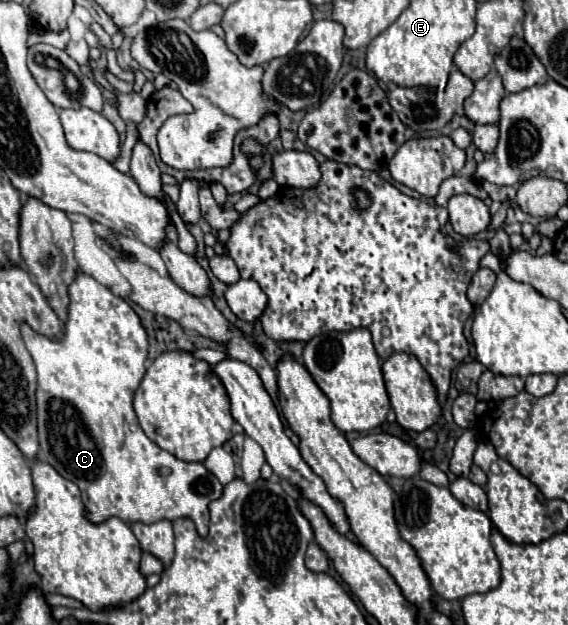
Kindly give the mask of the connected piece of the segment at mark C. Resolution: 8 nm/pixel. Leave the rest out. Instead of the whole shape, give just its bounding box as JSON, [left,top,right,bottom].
[21,272,223,536]

